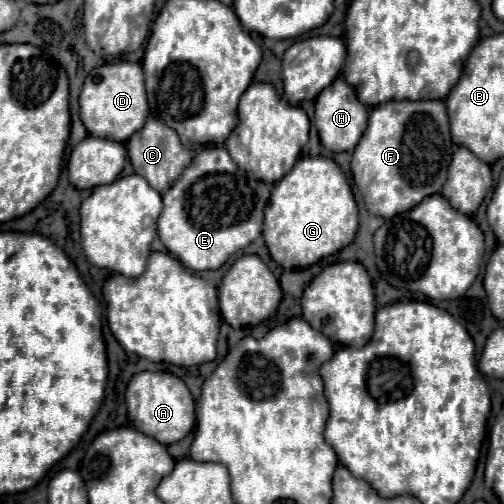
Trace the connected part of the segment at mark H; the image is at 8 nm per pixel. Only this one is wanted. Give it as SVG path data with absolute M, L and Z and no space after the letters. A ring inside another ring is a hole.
M338 77L334 79L332 85L328 85L318 97L316 97L316 129L320 135L320 141L326 149L330 151L352 151L362 133L366 131L368 125L368 107L362 105L358 101L358 97L354 97L354 89L350 89L350 85Z

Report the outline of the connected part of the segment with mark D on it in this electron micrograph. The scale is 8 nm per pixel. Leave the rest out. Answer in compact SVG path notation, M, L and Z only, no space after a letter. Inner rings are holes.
M116 61L90 71L80 91L80 119L90 135L112 141L128 141L132 133L140 131L148 117L148 103L144 91L144 73L140 63Z

